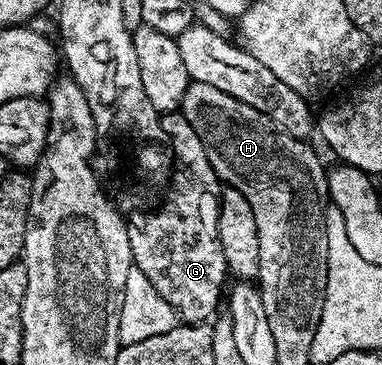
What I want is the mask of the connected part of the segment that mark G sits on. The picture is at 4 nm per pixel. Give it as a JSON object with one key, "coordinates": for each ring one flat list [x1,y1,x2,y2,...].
{"coordinates":[[179,110,166,113,162,117,162,123,165,134,171,140,173,157,173,171,169,187,165,192,167,201,152,216,145,217,140,228,132,227,130,229,131,258,134,267,139,268,141,274,145,274,145,278,149,278,149,282,153,282,157,294,161,294,161,298,165,298,165,302,169,302,169,306,173,306,176,317,180,321,202,324,210,321,216,315,215,307,219,304,219,291,223,288,223,279,228,279,229,276,225,254,221,250,219,241,221,181,215,175,213,166,209,162,206,146,197,136,197,131,193,130,193,127,183,117,183,113]]}

